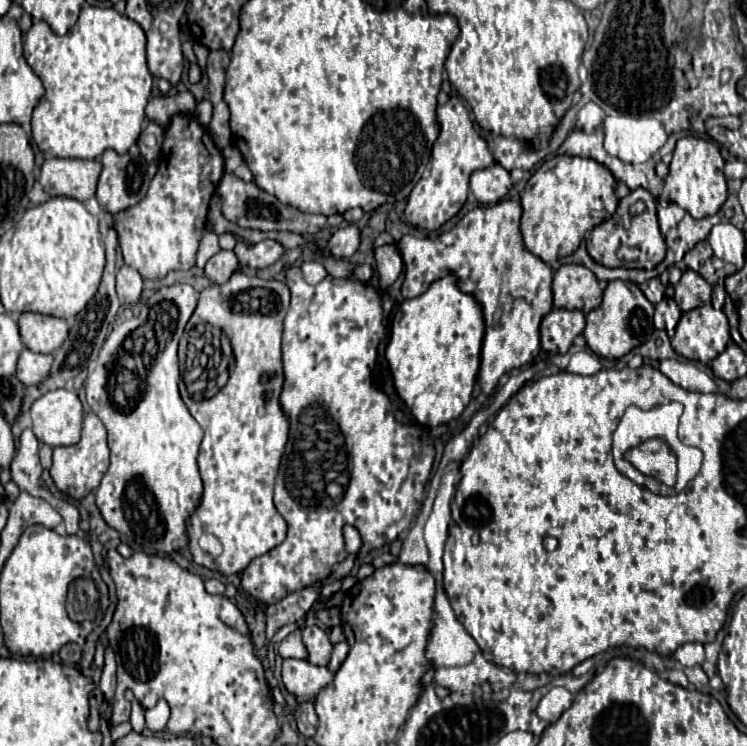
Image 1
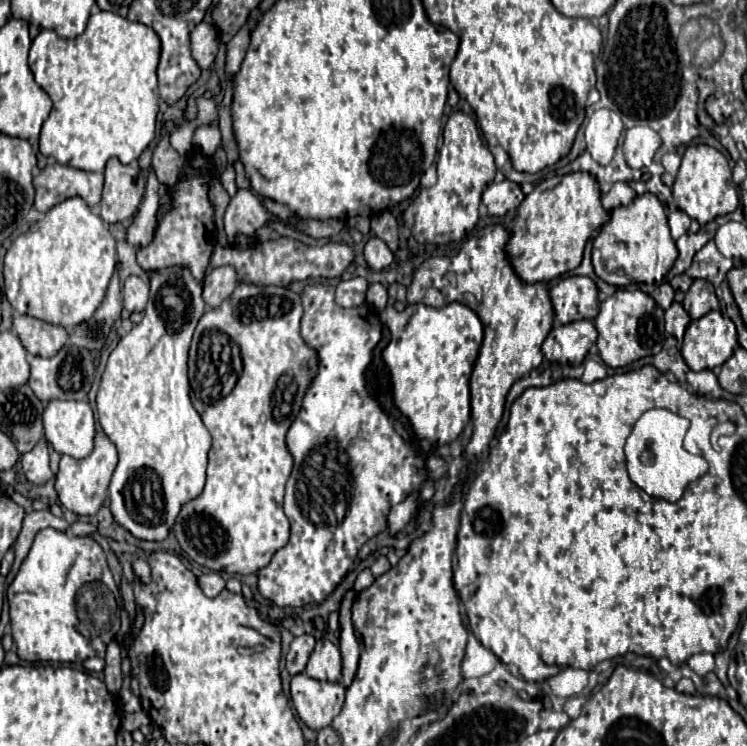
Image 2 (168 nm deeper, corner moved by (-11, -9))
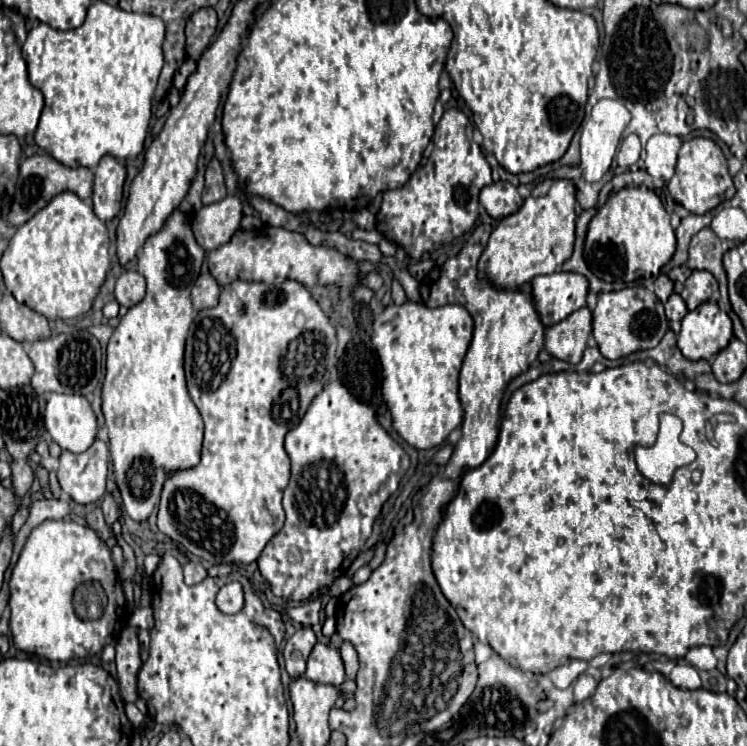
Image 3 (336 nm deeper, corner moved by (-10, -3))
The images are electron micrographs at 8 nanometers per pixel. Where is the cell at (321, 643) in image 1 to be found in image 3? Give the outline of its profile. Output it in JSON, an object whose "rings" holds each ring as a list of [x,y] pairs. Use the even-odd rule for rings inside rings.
{"rings":[[[315,644],[307,660],[305,678],[319,684],[341,686],[345,682],[345,670],[343,670],[343,660],[339,656],[339,650],[327,644]]]}

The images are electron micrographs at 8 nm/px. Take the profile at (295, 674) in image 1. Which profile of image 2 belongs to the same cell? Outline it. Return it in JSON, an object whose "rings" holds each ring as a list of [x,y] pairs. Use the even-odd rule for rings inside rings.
{"rings":[[[300,672],[292,676],[290,688],[292,704],[300,720],[314,730],[320,730],[320,726],[328,726],[342,710],[346,688],[340,682],[320,682]]]}

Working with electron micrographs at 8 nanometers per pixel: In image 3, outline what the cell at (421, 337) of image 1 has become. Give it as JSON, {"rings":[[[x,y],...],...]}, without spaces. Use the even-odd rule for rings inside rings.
{"rings":[[[250,195],[249,201],[268,226],[301,232],[306,240],[317,245],[329,245],[357,261],[367,260],[377,265],[384,263],[394,272],[407,293],[409,302],[401,306],[385,308],[373,322],[371,344],[381,360],[381,394],[393,416],[393,428],[399,436],[417,450],[429,450],[441,446],[445,438],[463,422],[463,408],[459,402],[459,370],[463,356],[471,344],[473,320],[469,312],[459,304],[441,308],[427,308],[417,304],[420,300],[419,282],[394,257],[384,256],[377,245],[362,240],[353,240],[340,231],[323,232],[310,228],[302,219],[259,196]],[[333,237],[333,243],[330,239]]]}

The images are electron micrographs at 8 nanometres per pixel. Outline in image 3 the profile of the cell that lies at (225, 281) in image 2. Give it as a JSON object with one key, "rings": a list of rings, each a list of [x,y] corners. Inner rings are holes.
{"rings":[[[201,274],[191,290],[191,300],[193,300],[193,310],[203,310],[203,308],[213,308],[219,300],[219,284],[211,274]]]}

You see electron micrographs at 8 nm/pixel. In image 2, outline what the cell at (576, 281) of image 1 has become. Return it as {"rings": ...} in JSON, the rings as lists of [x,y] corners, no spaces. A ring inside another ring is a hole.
{"rings":[[[568,276],[550,286],[550,298],[560,324],[574,320],[594,320],[600,312],[598,288],[588,276]]]}

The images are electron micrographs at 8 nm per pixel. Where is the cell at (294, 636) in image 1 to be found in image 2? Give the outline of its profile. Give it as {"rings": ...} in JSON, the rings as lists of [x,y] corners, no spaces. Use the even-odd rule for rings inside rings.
{"rings":[[[304,634],[304,636],[298,636],[294,638],[292,646],[290,646],[290,652],[286,656],[286,670],[294,676],[294,674],[300,674],[304,672],[306,668],[306,662],[312,654],[316,645],[316,639],[310,634]]]}

